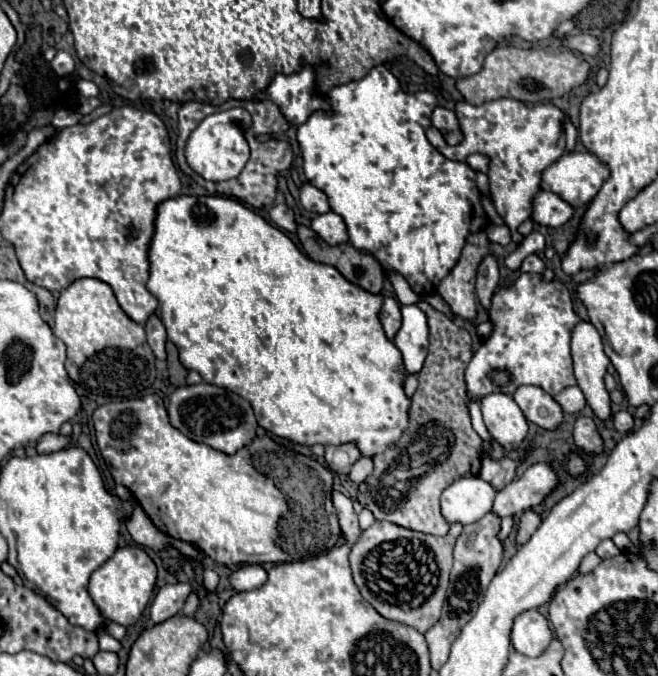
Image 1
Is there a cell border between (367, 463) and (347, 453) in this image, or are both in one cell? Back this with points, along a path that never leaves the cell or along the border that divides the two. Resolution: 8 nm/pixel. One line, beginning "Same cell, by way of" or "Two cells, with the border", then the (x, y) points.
Two cells, with the border (348, 475), (351, 471), (351, 466), (353, 466), (353, 464), (357, 460), (359, 460), (359, 458), (362, 457)

